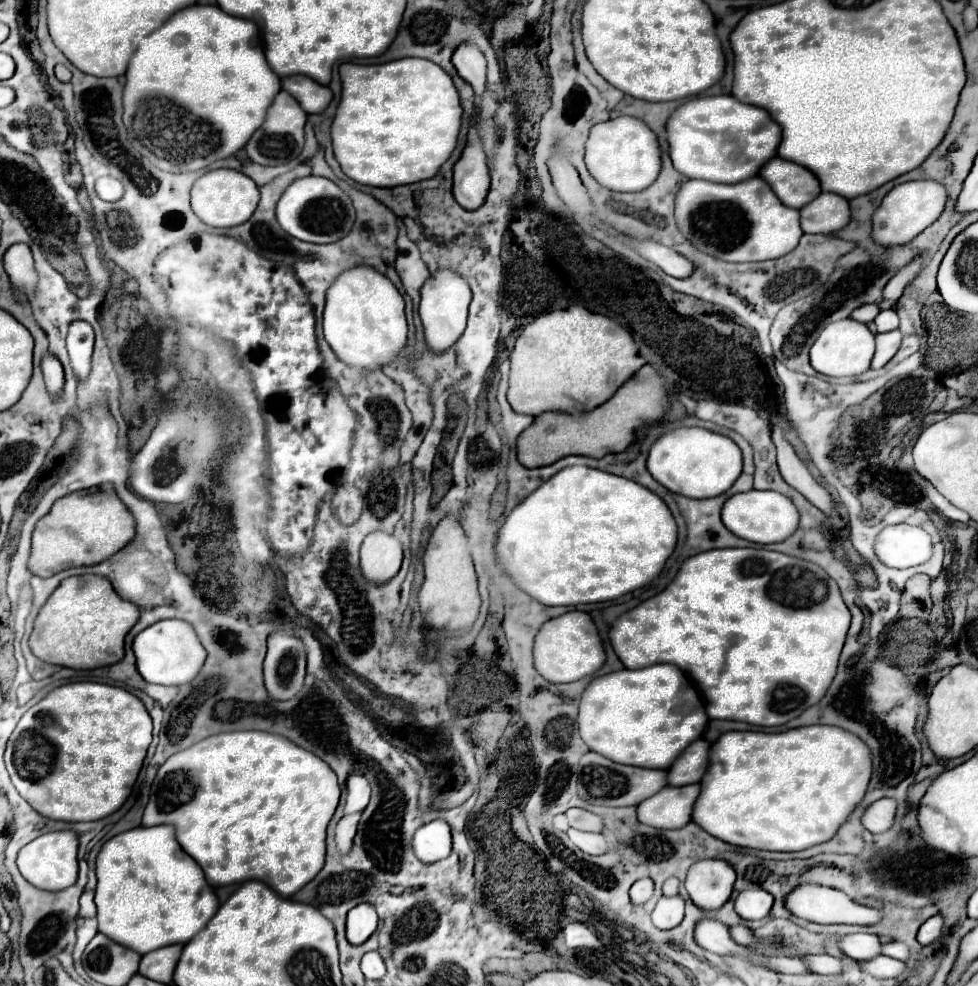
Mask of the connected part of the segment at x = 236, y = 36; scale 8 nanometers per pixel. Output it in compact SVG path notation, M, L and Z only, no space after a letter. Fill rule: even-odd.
M192 5L174 13L136 49L126 71L124 125L128 129L128 135L134 135L134 139L138 139L138 131L134 131L132 123L134 115L138 113L138 103L142 103L142 95L154 95L154 91L164 91L164 95L174 99L192 97L198 99L202 107L206 107L206 119L210 119L210 123L218 123L218 131L222 131L222 151L226 151L226 155L234 155L262 125L262 121L266 119L266 109L270 107L274 95L278 95L280 89L282 87L278 75L274 75L274 71L270 71L270 65L266 63L260 29L254 21L232 17L214 5Z

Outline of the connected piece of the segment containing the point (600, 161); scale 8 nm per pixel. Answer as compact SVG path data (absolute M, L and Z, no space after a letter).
M616 117L590 129L586 141L586 167L592 177L612 191L642 191L650 187L662 167L656 133L636 117Z

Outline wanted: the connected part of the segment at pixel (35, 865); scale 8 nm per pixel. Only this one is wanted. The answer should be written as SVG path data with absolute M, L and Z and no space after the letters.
M50 831L50 833L36 837L28 845L24 845L18 853L16 863L18 863L18 869L24 875L24 879L28 883L32 883L34 887L46 889L46 891L62 891L62 889L70 887L78 877L76 853L78 853L78 833L74 833L74 831Z

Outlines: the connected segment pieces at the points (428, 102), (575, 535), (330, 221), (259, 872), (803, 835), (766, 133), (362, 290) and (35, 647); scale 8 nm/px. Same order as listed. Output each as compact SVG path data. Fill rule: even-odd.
M398 59L382 65L342 63L342 101L332 123L334 155L342 171L360 185L398 187L432 179L456 149L462 105L452 77L428 59Z
M574 465L574 467L566 467L560 473L556 473L552 479L548 479L546 483L542 483L534 493L530 493L508 517L506 523L500 529L498 541L496 541L496 557L502 563L504 571L514 579L514 583L526 591L530 597L534 597L536 601L540 601L542 605L580 605L580 603L600 603L600 601L612 601L618 599L634 589L646 587L648 583L652 583L652 579L656 579L668 557L674 553L678 543L678 525L668 509L668 505L650 489L642 487L640 483L626 479L626 477L618 477L600 469L590 469L590 467L582 467L582 465Z
M302 177L298 181L294 181L280 197L278 205L276 205L276 219L280 223L280 227L300 239L300 241L308 241L308 243L334 243L340 241L342 237L346 237L354 225L354 207L350 197L330 179L326 177Z
M230 731L206 737L160 765L142 825L174 825L178 843L202 867L212 887L258 879L282 897L290 897L322 869L326 827L334 817L338 799L340 785L334 771L310 751L274 733Z
M810 725L784 733L728 731L710 749L710 767L702 777L702 791L692 821L710 835L740 847L764 851L802 851L830 841L848 815L864 799L872 777L872 751L858 735L832 727Z
M716 95L716 97L698 97L680 105L666 123L670 157L674 167L686 175L688 179L706 179L718 183L740 183L746 181L762 169L772 157L776 157L776 149L782 139L782 127L772 121L766 109L756 105L746 105L734 99L732 95Z
M354 267L344 271L326 295L324 337L342 363L366 371L384 367L402 353L408 341L402 295L372 267Z
M76 575L60 583L34 621L30 635L32 653L54 665L72 669L96 669L124 657L124 637L140 619L140 609L124 601L102 575Z

